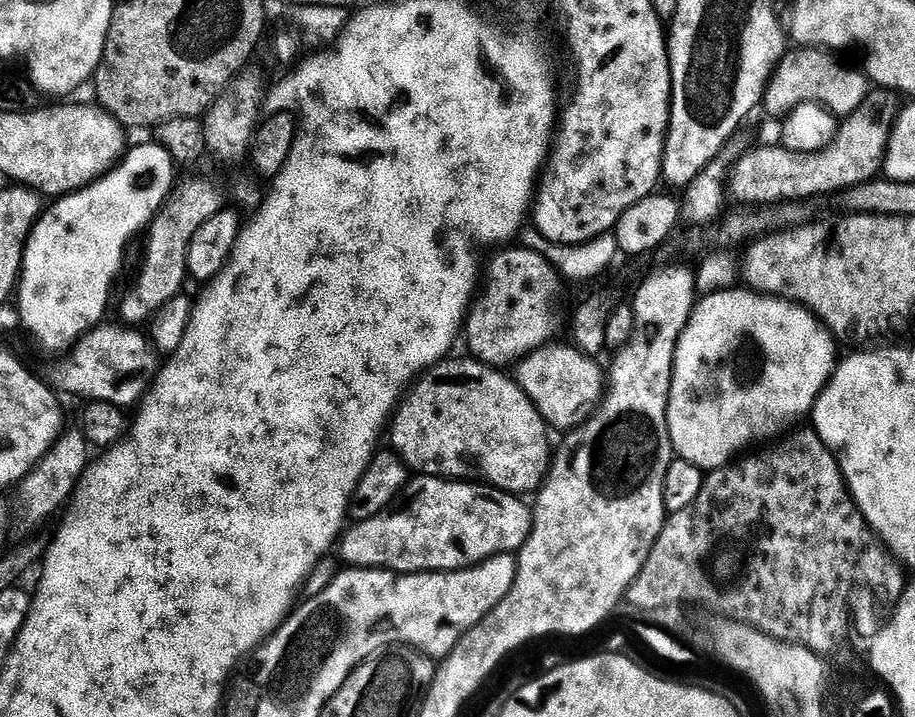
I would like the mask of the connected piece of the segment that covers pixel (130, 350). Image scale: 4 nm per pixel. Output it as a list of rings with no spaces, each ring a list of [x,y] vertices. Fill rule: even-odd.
[[[120,322],[108,323],[99,323],[71,345],[64,357],[69,356],[53,370],[50,384],[61,393],[84,396],[85,401],[110,402],[128,410],[139,405],[144,393],[152,387],[158,371],[158,356],[145,333],[143,336],[140,330]]]

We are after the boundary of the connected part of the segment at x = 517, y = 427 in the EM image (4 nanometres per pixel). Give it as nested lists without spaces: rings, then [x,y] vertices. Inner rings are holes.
[[[445,358],[436,367],[429,368],[401,403],[396,416],[398,424],[393,423],[390,428],[396,456],[421,476],[483,482],[513,494],[535,493],[550,472],[548,459],[552,452],[548,449],[548,421],[511,375],[503,376],[498,369],[487,368],[476,360],[452,359]]]

